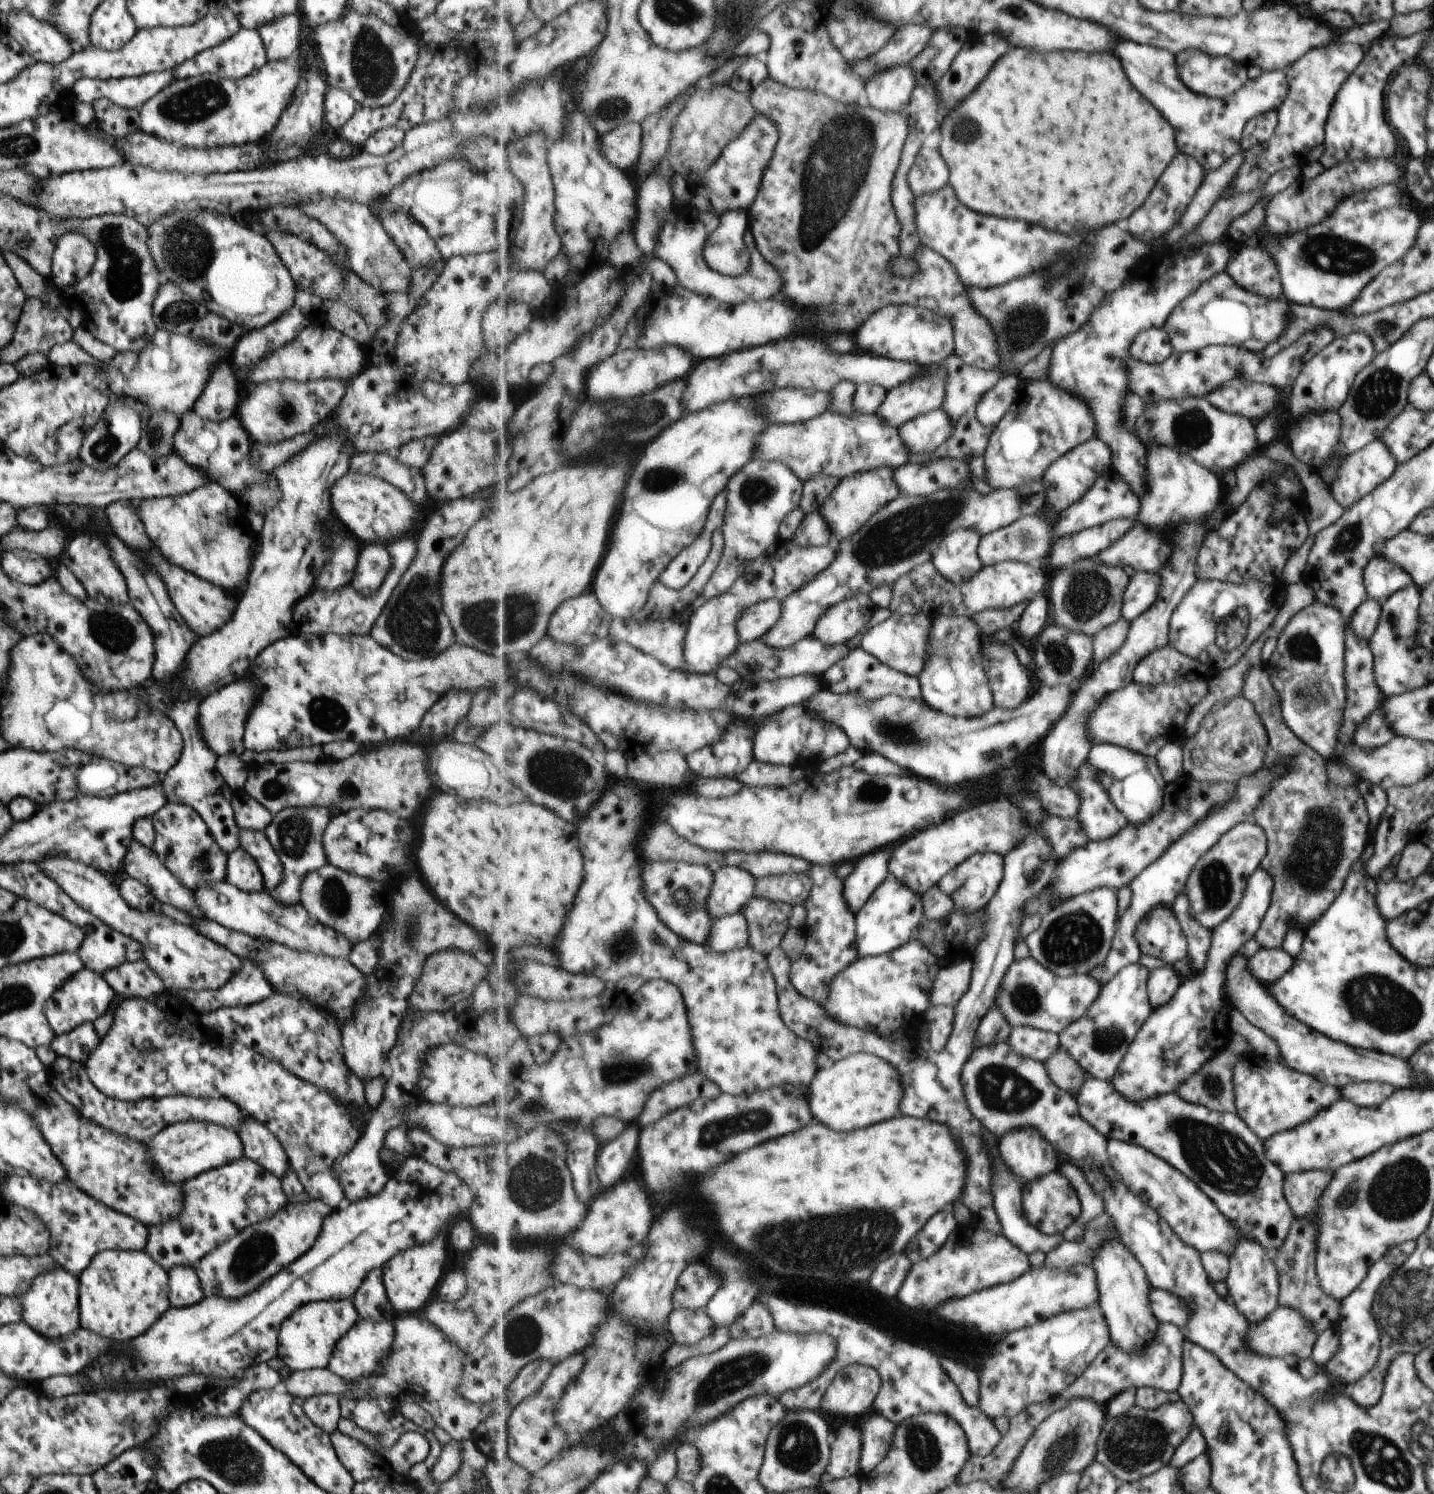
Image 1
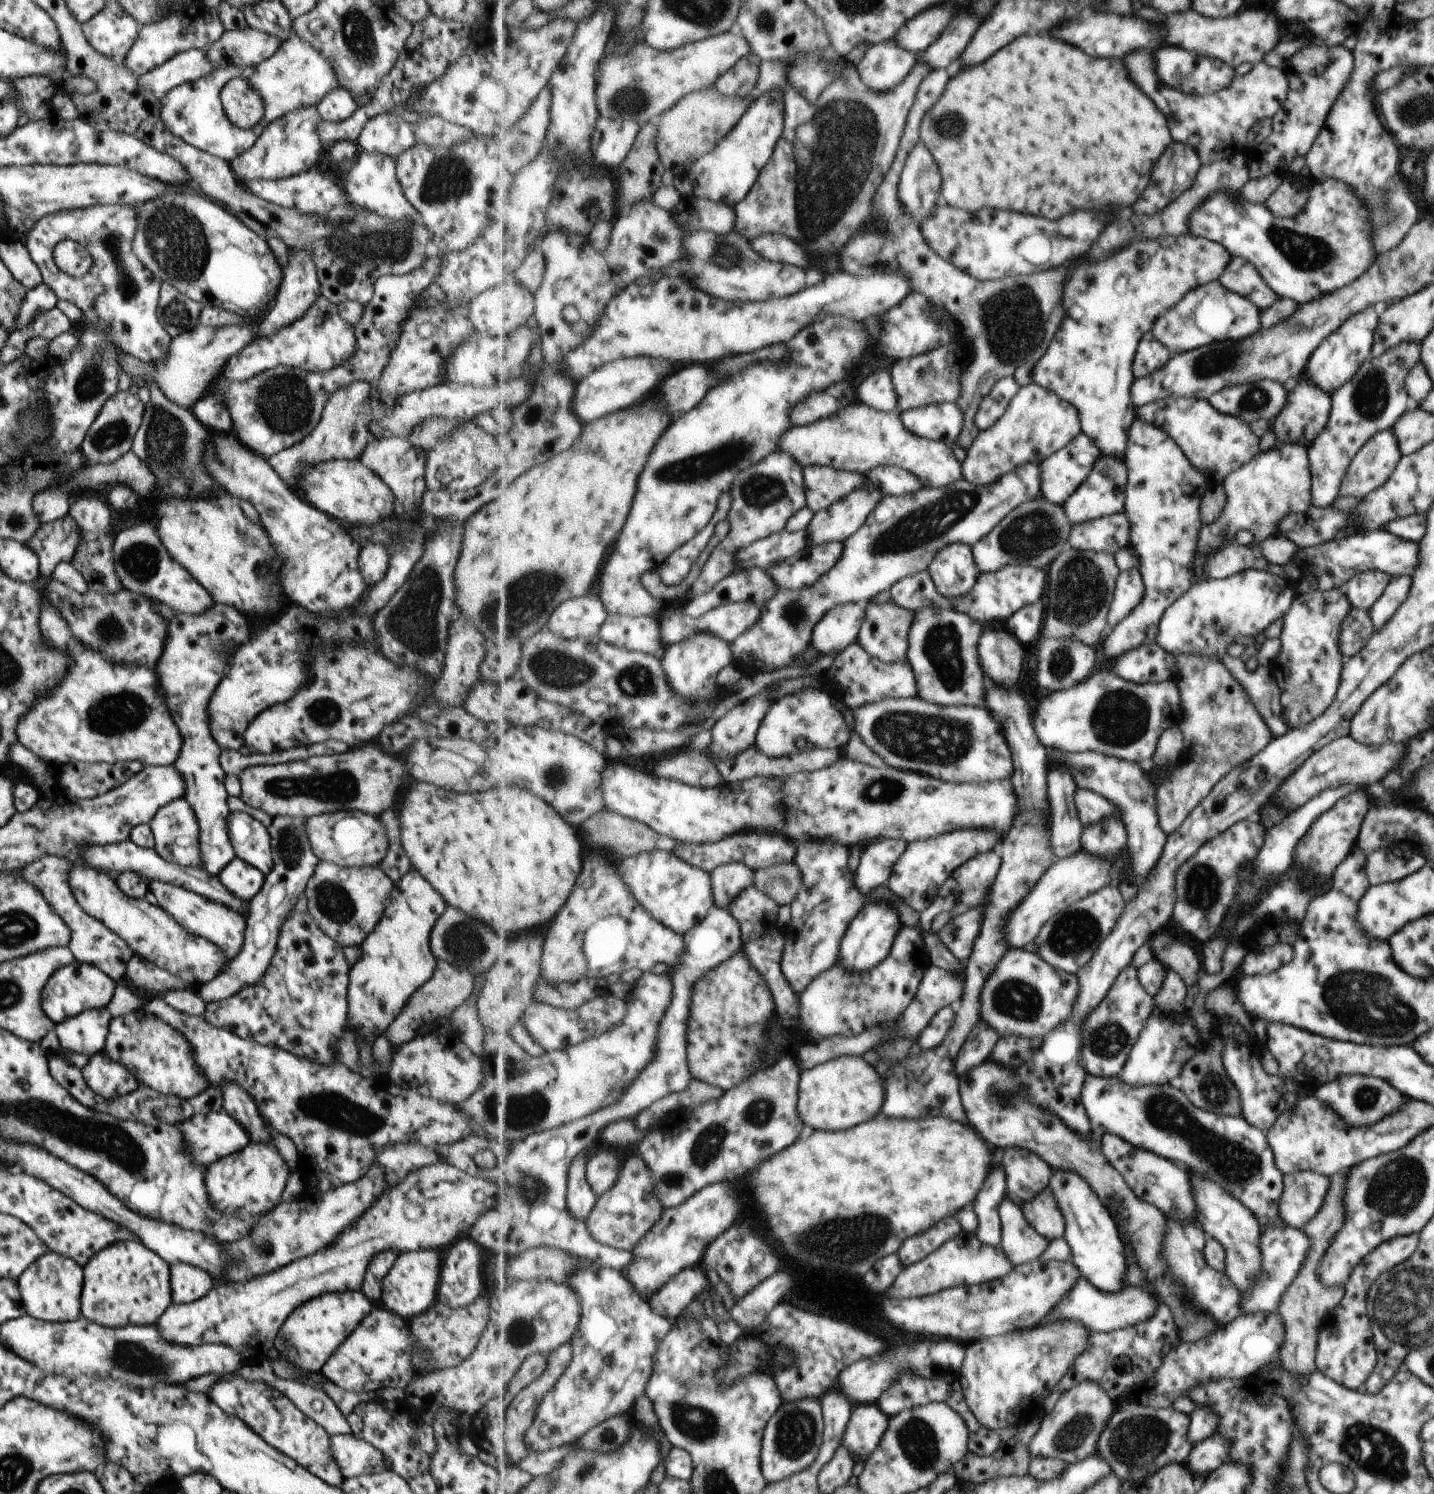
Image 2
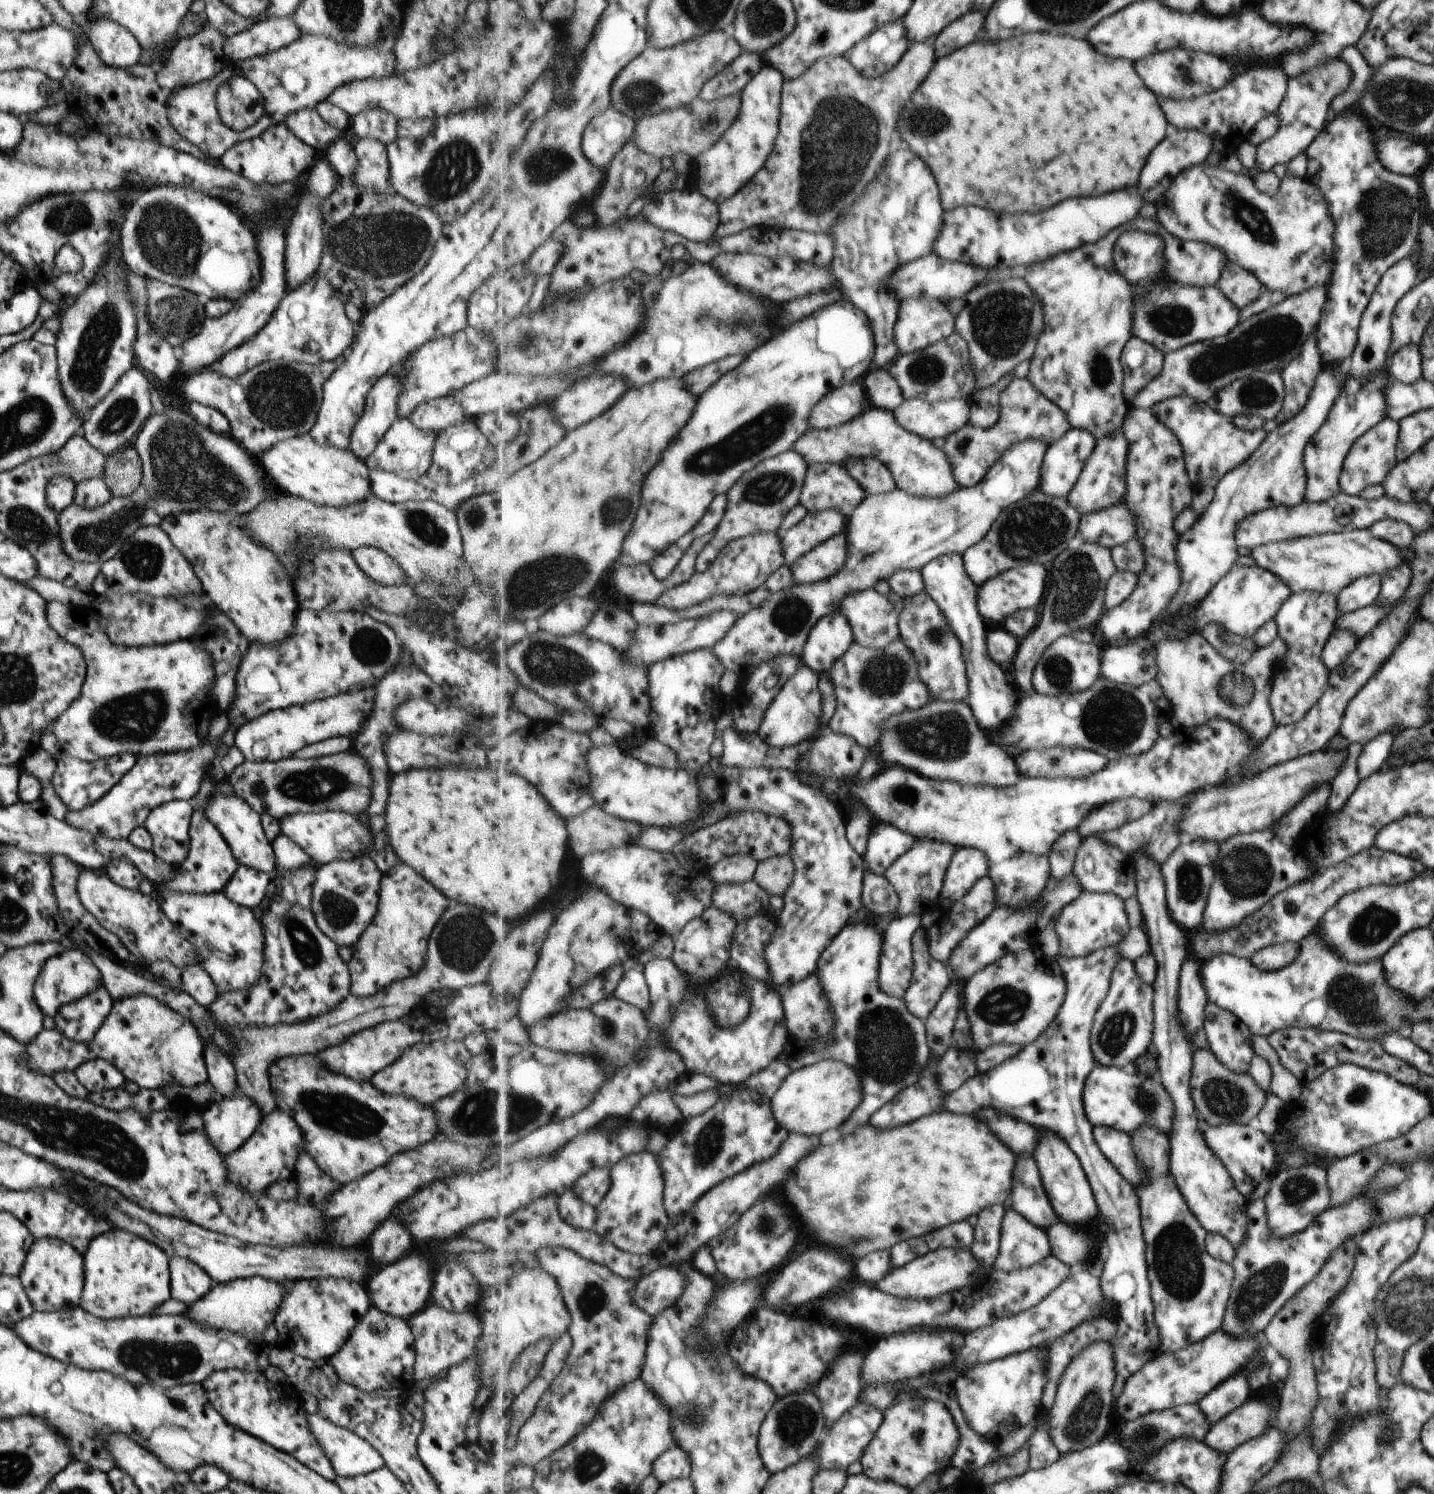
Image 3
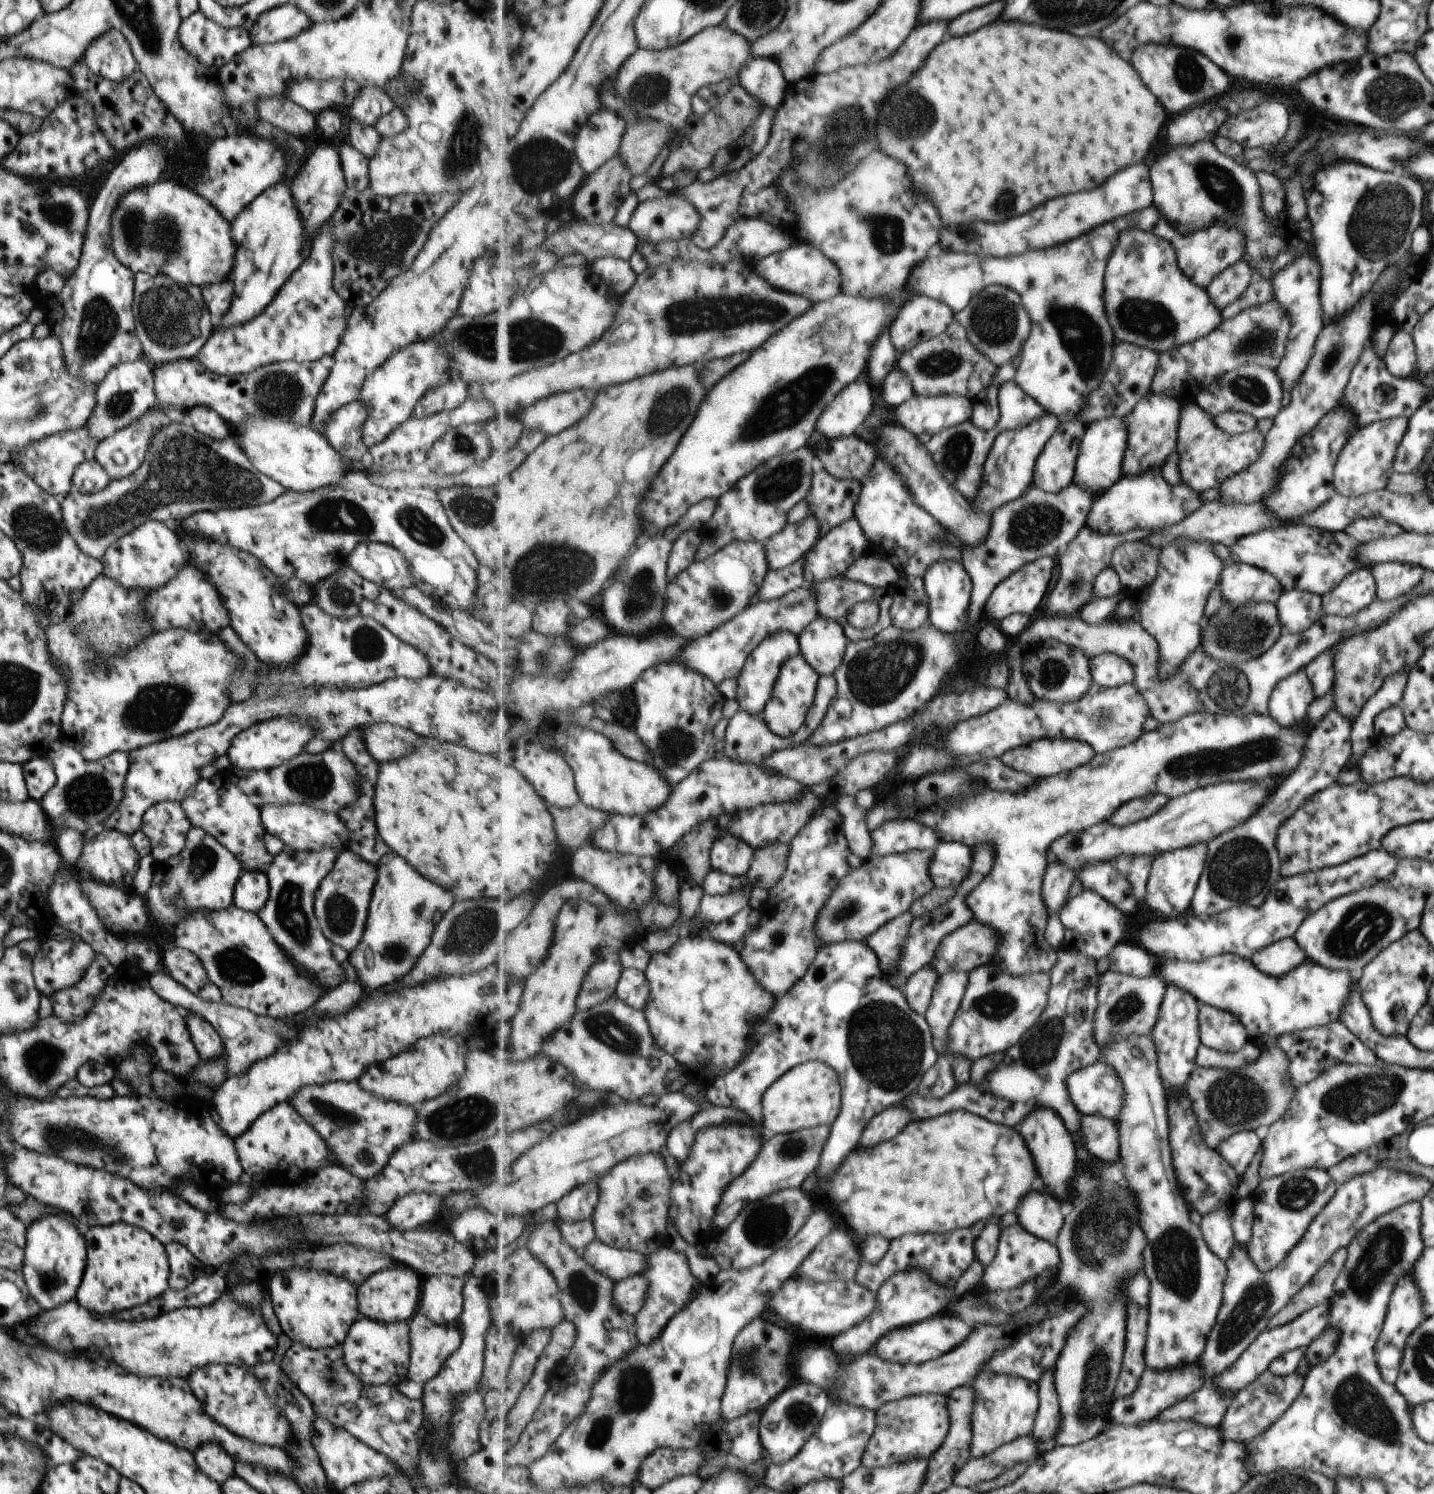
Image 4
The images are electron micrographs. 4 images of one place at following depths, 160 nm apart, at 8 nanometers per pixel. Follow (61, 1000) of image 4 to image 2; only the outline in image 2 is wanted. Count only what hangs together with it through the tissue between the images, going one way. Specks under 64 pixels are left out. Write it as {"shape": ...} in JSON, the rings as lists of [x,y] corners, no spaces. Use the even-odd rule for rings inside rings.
{"shape":[[[102,1009],[84,1010],[77,1016],[54,1024],[58,1046],[65,1053],[90,1057],[102,1052],[108,1033],[110,1012]]]}

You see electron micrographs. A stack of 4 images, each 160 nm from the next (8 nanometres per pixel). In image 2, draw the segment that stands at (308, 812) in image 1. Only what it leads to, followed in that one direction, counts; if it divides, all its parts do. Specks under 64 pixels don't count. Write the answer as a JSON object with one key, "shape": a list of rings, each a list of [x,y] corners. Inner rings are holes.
{"shape":[[[276,816],[270,820],[266,828],[270,836],[272,869],[264,876],[261,890],[247,902],[247,916],[240,951],[231,959],[223,970],[215,975],[207,984],[197,989],[198,995],[206,1005],[229,998],[243,987],[259,986],[271,957],[276,949],[278,932],[286,917],[294,908],[297,898],[304,892],[305,885],[317,863],[305,830],[303,817]]]}

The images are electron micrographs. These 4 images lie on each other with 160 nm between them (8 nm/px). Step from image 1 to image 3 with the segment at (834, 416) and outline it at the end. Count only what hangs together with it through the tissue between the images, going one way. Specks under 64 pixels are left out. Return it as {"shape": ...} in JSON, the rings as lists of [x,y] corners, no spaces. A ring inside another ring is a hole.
{"shape":[[[869,405],[867,410],[848,423],[829,427],[827,430],[809,430],[797,440],[793,450],[805,457],[808,465],[837,463],[874,458],[888,466],[897,481],[898,488],[910,495],[943,498],[951,495],[959,486],[952,461],[943,448],[937,448],[931,440],[912,433],[897,420],[894,411]]]}

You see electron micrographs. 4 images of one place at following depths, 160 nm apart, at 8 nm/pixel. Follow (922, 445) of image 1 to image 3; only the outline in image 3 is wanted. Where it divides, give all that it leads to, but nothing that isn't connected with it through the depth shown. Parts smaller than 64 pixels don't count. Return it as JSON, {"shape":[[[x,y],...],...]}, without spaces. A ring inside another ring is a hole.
{"shape":[[[920,398],[905,399],[895,413],[897,420],[912,433],[933,440],[947,438],[967,426],[972,418],[968,399],[929,402]]]}

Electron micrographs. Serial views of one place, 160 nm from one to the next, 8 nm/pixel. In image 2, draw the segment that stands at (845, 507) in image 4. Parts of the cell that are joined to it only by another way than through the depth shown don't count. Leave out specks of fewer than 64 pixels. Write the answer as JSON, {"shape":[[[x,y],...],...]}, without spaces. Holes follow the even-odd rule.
{"shape":[[[828,466],[804,467],[807,499],[806,506],[814,513],[829,508],[850,492],[865,487],[867,476]]]}

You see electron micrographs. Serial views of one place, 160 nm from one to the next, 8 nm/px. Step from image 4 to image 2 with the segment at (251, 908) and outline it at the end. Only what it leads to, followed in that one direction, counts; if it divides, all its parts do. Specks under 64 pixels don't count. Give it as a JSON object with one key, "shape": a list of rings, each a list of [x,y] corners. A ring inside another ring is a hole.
{"shape":[[[234,856],[217,875],[232,896],[245,903],[261,890],[264,881],[264,876],[257,868],[239,859],[238,856]]]}

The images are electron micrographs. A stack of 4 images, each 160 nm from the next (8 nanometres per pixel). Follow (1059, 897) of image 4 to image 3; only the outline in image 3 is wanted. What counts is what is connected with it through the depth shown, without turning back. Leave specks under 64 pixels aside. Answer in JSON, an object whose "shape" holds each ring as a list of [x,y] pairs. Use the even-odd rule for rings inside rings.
{"shape":[[[1073,830],[1073,832],[1065,832],[1065,836],[1061,836],[1061,840],[1057,840],[1057,844],[1053,844],[1052,876],[1057,880],[1063,880],[1073,874],[1076,856],[1083,841],[1082,834],[1078,830]]]}

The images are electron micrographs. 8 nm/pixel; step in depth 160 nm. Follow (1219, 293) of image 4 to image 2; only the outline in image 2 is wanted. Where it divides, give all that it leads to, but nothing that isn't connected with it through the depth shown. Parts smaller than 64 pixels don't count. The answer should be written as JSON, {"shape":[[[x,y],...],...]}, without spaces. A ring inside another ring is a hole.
{"shape":[[[1240,256],[1230,257],[1228,266],[1224,268],[1223,274],[1218,281],[1231,292],[1248,298],[1257,308],[1269,308],[1279,298],[1257,269]]]}

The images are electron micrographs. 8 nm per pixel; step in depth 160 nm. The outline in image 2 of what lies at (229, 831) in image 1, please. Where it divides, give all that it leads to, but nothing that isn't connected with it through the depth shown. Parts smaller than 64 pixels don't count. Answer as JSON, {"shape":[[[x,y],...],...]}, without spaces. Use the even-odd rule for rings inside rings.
{"shape":[[[147,600],[168,629],[155,672],[165,696],[165,704],[182,736],[179,754],[172,765],[184,780],[182,797],[193,809],[199,827],[200,864],[197,867],[210,875],[217,875],[235,853],[226,829],[226,818],[230,811],[226,805],[228,795],[223,787],[225,774],[218,763],[220,748],[210,735],[205,708],[213,688],[221,680],[225,662],[229,664],[233,650],[249,638],[249,628],[241,613],[226,604],[214,602],[201,615],[186,615],[176,613],[157,601]]]}

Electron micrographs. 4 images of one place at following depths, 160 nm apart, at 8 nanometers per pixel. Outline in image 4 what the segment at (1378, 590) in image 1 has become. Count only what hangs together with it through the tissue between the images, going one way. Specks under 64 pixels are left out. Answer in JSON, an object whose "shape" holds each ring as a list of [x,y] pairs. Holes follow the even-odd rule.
{"shape":[[[1368,567],[1351,570],[1323,596],[1324,615],[1347,617],[1359,612],[1376,598]]]}

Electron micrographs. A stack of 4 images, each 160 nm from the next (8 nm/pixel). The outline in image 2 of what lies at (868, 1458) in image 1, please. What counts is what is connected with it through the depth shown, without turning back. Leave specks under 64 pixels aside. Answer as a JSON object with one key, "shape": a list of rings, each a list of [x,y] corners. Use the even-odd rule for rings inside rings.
{"shape":[[[877,1404],[857,1405],[847,1426],[843,1445],[855,1454],[863,1465],[880,1446],[889,1423],[890,1417],[881,1412]]]}

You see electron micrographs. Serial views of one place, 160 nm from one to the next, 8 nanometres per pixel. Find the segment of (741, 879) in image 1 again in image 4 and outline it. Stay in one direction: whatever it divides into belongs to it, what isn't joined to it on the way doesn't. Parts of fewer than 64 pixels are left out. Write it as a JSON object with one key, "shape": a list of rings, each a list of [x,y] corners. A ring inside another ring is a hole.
{"shape":[[[724,834],[712,847],[712,868],[726,874],[741,877],[752,868],[756,850],[745,840],[733,834]]]}

